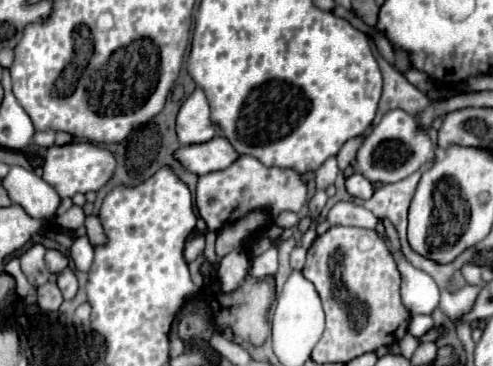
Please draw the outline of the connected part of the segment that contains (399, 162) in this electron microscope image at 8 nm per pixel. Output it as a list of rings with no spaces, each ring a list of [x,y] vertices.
[[[392,109],[364,137],[356,153],[356,171],[362,173],[370,183],[396,183],[418,171],[430,159],[434,159],[432,141],[426,131],[418,129],[416,117],[402,109]]]

